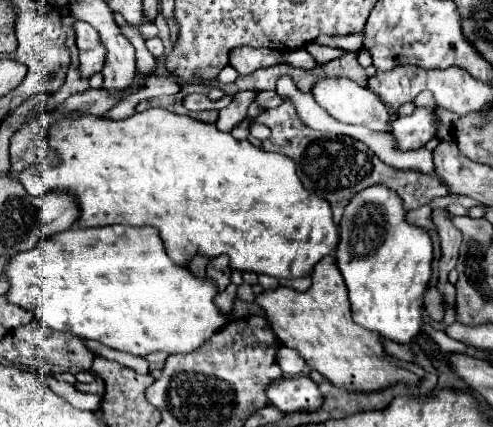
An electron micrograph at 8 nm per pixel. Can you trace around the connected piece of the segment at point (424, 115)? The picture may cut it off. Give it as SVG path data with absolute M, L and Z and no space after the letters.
M415 108L411 116L397 118L393 122L393 138L395 138L395 148L405 152L413 148L425 146L437 132L437 120L433 114L433 108Z

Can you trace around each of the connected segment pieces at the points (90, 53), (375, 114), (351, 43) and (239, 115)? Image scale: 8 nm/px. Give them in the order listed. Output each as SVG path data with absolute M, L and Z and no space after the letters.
M77 20L73 24L75 30L75 44L79 50L79 74L81 78L89 78L103 68L103 44L99 40L99 34L93 30L93 26Z
M323 76L319 78L313 88L311 94L315 98L315 102L325 108L335 120L345 122L345 124L359 124L371 130L379 130L385 132L387 130L387 120L389 120L389 110L387 106L383 106L383 102L379 100L377 94L373 94L371 90L365 90L363 86L359 86L357 82L343 78L343 76Z
M357 32L357 34L347 34L347 36L323 36L317 38L317 44L325 44L325 46L333 46L333 48L343 48L347 52L357 52L363 44L363 36L365 32Z
M255 90L237 92L235 98L233 98L233 102L231 102L227 108L219 110L219 118L217 118L215 126L217 126L221 132L231 132L235 126L239 126L239 124L245 120L247 108L249 108L249 104L253 102L255 94L257 94Z

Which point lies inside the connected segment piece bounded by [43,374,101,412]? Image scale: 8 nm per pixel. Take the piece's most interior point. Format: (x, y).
(80, 400)

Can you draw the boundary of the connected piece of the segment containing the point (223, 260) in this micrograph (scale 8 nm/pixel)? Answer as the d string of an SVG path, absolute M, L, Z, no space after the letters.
M225 254L211 258L211 262L207 264L207 276L211 276L211 280L217 284L219 290L225 290L225 286L231 282L229 274L231 268L229 268L229 258Z

